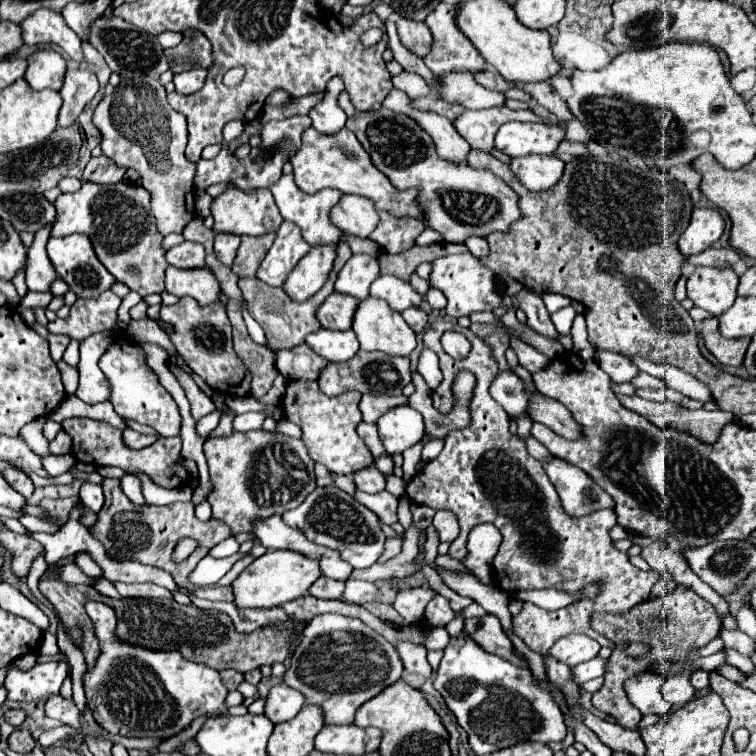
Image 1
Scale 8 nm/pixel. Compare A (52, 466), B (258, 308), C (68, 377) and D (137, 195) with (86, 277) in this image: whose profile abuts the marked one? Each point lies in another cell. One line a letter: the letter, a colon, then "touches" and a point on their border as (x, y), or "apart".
A: apart
B: apart
C: apart
D: touches (93, 249)

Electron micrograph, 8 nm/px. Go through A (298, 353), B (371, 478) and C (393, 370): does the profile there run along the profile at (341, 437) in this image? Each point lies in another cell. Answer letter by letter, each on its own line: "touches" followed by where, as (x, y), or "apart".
A: touches (303, 379)
B: touches (361, 469)
C: touches (338, 393)

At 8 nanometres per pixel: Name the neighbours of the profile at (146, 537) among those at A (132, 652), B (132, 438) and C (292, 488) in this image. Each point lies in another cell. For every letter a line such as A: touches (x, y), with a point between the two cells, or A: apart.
A: apart
B: apart
C: touches (223, 523)

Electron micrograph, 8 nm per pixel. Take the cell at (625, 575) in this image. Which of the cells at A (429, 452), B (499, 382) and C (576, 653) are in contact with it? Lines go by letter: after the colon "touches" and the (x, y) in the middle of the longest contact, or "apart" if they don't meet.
A: touches (437, 454)
B: touches (495, 399)
C: touches (577, 633)

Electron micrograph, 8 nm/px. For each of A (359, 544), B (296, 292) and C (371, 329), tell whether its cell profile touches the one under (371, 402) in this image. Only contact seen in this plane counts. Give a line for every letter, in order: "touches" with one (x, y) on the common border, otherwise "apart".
A: apart
B: apart
C: apart

